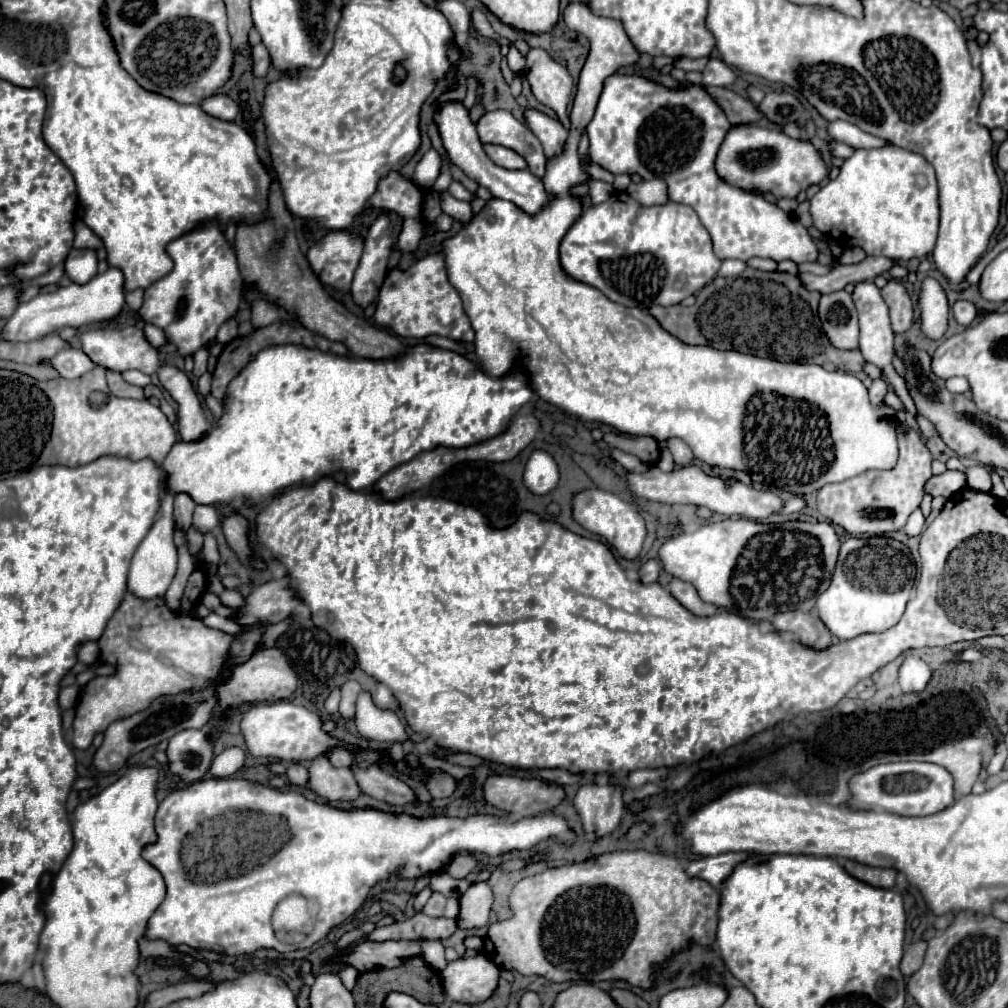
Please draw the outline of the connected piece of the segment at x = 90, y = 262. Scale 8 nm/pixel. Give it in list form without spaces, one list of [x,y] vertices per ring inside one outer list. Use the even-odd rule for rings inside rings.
[[[71,249],[63,263],[65,277],[77,285],[89,283],[97,275],[97,253],[93,249]]]

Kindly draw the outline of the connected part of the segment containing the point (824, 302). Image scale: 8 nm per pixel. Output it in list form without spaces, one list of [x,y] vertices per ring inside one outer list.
[[[847,291],[823,295],[819,303],[819,319],[833,347],[857,349],[859,341],[857,309]]]

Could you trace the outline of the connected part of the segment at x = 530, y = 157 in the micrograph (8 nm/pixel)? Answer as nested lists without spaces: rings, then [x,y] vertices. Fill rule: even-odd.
[[[499,109],[485,113],[477,123],[477,133],[481,143],[493,143],[513,149],[527,161],[527,169],[535,177],[543,177],[547,157],[543,155],[539,139],[535,139],[527,125],[517,121],[509,111]]]

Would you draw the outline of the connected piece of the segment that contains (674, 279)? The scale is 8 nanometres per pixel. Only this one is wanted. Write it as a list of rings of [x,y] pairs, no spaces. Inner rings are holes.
[[[629,193],[601,205],[585,203],[583,215],[563,237],[561,259],[573,279],[597,287],[619,305],[637,309],[677,305],[715,279],[721,267],[707,229],[689,205],[643,207]]]

